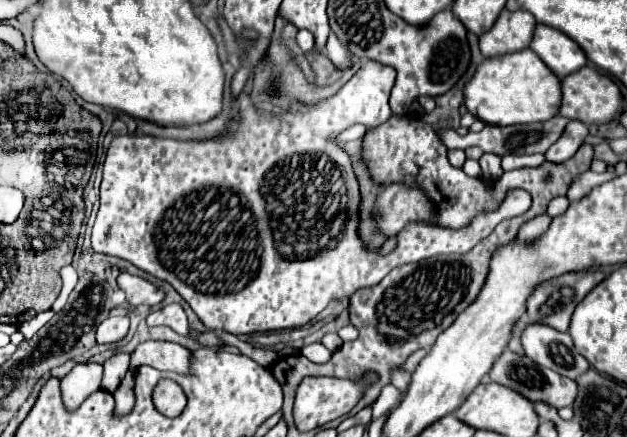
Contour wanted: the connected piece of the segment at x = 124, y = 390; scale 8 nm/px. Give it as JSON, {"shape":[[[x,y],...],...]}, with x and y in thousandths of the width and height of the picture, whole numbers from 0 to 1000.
{"shape":[[[206,847],[193,881],[190,881],[190,890],[180,899],[180,908],[183,908],[183,945],[187,950],[206,945],[206,936],[212,936],[212,927],[215,927],[214,867],[214,854]]]}

